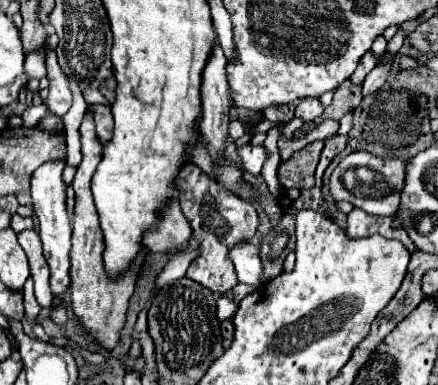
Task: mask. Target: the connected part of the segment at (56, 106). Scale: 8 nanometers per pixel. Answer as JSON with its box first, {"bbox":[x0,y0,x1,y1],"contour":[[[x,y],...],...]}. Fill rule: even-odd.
{"bbox":[43,46,71,116],"contour":[[[50,46],[46,49],[46,68],[49,96],[47,96],[47,100],[43,100],[43,104],[51,112],[63,116],[71,108],[71,90],[69,90],[67,76],[59,66],[56,52]]]}

